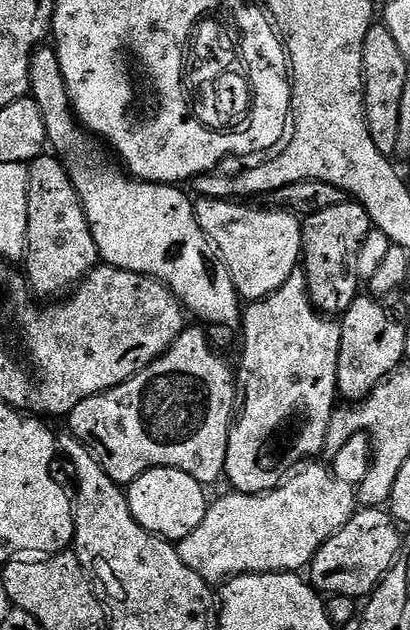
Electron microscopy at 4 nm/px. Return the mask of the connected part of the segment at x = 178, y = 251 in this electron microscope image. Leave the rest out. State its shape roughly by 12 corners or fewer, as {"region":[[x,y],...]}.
{"region":[[53,46],[30,95],[107,267],[159,279],[193,318],[238,290],[181,186],[94,151]]}

